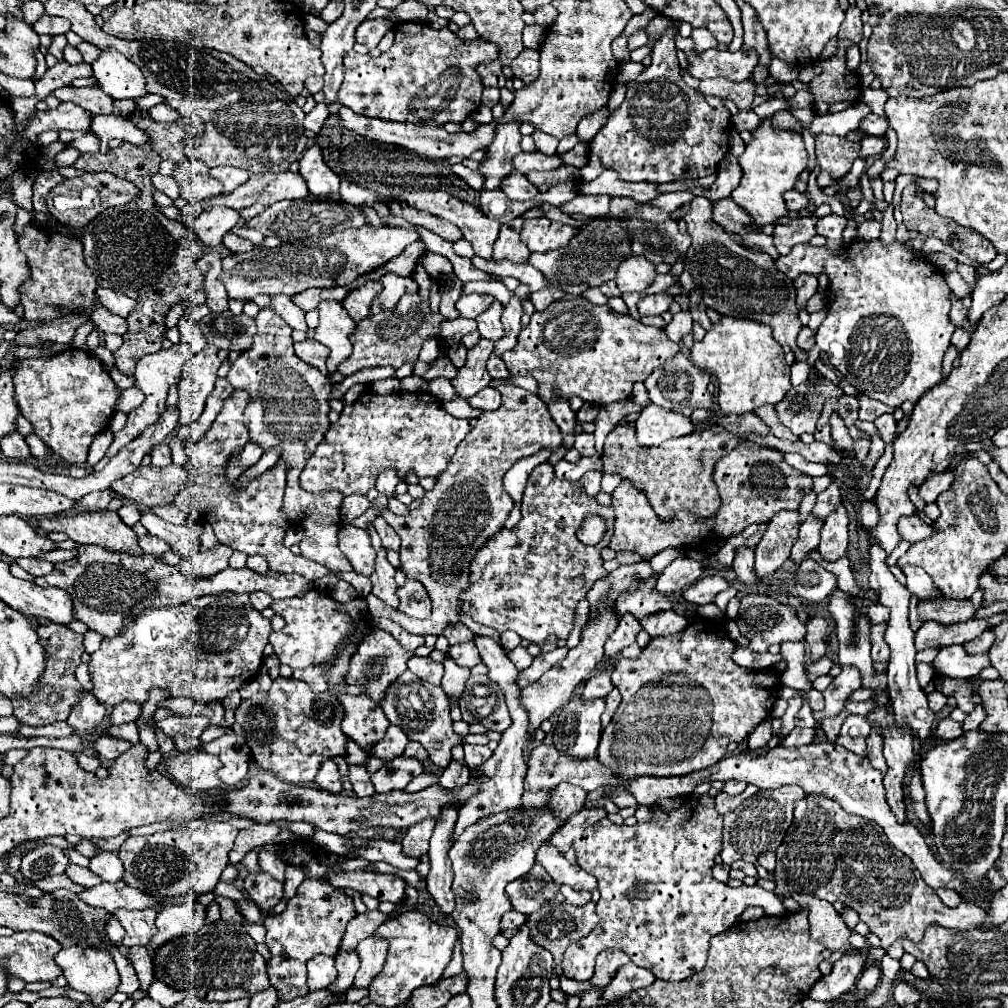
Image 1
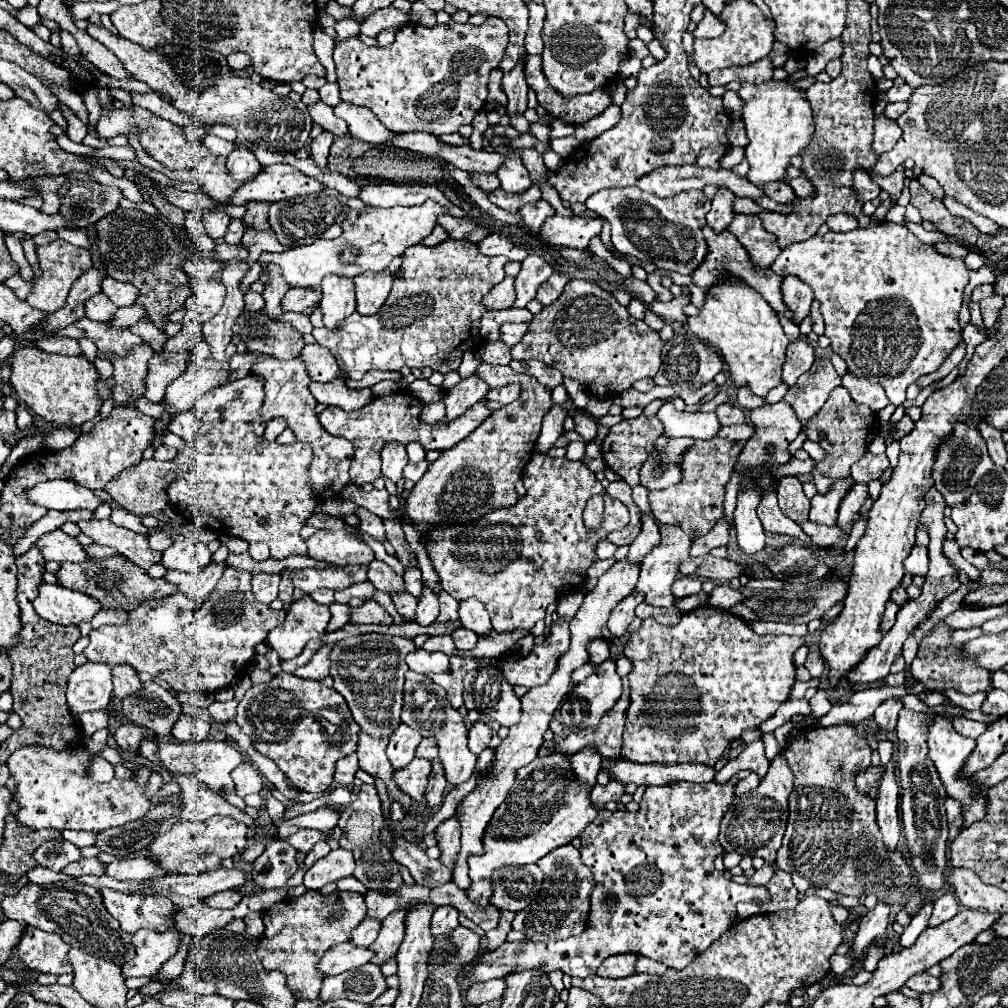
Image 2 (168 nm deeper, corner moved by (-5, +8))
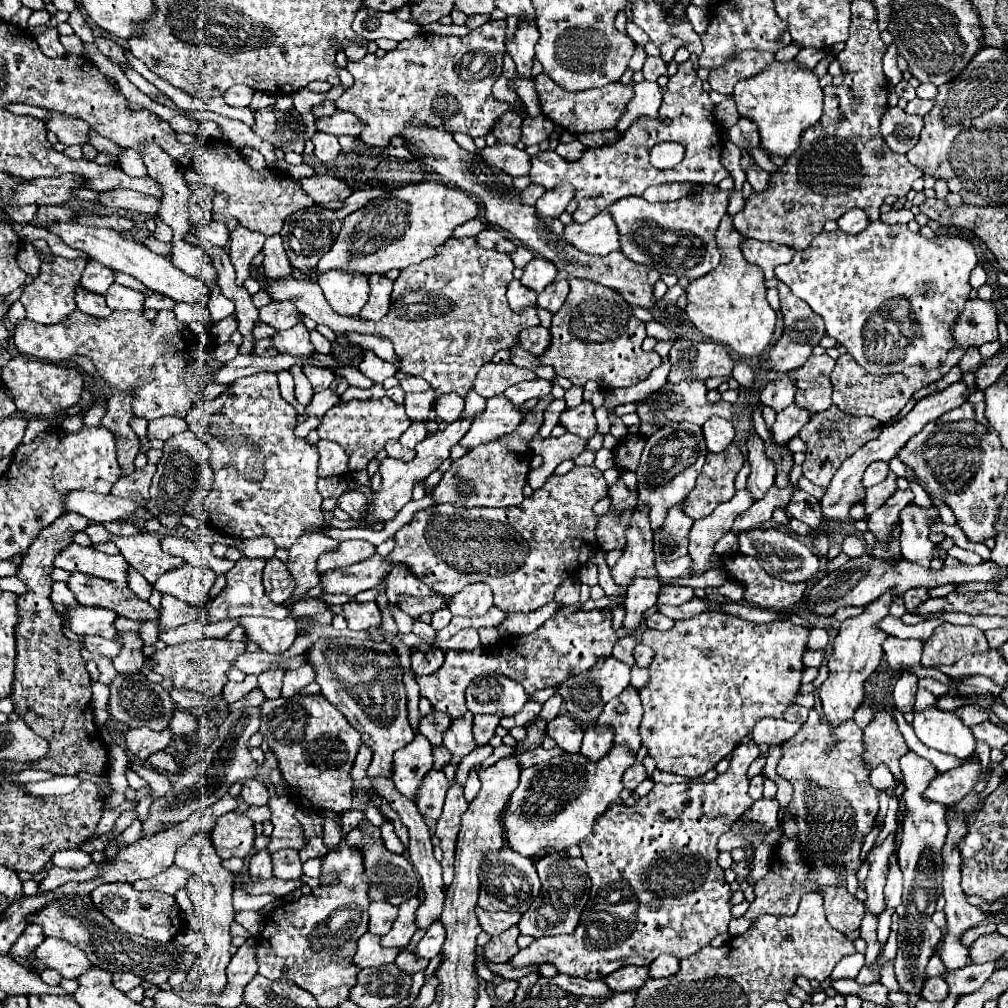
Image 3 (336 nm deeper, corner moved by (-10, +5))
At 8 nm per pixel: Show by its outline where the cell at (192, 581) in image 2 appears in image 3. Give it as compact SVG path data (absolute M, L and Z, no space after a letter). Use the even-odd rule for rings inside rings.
M165 598L161 600L161 616L159 616L159 630L177 628L181 624L187 624L197 618L197 612L191 606L185 606L183 602L177 602L177 598Z

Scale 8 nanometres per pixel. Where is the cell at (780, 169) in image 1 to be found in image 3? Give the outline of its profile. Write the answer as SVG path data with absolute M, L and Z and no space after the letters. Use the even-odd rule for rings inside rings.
M797 60L771 62L759 74L739 80L733 90L733 100L741 116L751 118L759 126L761 148L787 158L801 142L803 130L817 124L823 114L823 90L813 70L803 68Z

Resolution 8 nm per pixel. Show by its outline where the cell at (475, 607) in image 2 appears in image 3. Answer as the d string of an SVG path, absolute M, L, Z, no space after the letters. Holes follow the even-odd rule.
M469 584L449 602L449 610L453 612L453 616L481 616L491 606L493 592L487 584Z

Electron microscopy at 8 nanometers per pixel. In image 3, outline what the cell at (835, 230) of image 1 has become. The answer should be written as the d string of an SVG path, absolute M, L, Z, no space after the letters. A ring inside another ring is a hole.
M855 208L855 210L849 210L845 216L841 216L837 220L837 224L847 234L859 234L859 232L863 232L867 228L869 218L867 218L867 214L863 210L857 210Z

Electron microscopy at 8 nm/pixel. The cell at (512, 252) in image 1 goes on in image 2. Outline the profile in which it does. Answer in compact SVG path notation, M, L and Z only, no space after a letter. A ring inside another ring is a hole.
M540 199L540 201L536 201L536 203L530 203L530 205L520 207L518 215L520 215L522 223L528 227L528 233L530 233L530 235L536 235L536 233L540 231L540 223L544 223L546 217L554 215L554 209L550 207L548 201Z

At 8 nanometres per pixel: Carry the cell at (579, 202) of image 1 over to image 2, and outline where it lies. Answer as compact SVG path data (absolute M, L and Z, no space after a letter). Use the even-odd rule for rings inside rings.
M638 187L604 189L586 199L586 207L606 217L612 225L612 245L620 253L634 255L638 261L650 261L664 271L690 275L706 255L706 243L700 227L706 223L710 201L702 191L682 191L674 197L656 197Z

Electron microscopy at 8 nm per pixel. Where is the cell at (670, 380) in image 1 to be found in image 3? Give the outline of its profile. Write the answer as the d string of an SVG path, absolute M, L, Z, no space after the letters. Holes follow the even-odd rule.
M677 338L671 346L669 360L673 364L669 382L681 382L685 378L713 378L729 376L735 362L727 352L727 346L713 342L695 342L689 338Z

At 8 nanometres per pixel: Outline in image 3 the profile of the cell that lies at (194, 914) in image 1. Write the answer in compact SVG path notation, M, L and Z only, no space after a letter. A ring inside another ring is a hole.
M133 974L113 976L113 986L115 986L117 990L123 990L123 992L127 992L127 990L131 990L131 988L139 986L141 982L143 982L143 980L141 980L141 978L137 978L137 976L133 976Z

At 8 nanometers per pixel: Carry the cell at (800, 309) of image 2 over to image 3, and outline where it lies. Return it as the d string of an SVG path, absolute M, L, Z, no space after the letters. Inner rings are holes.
M783 282L777 284L777 290L779 290L779 300L781 300L781 312L783 312L785 326L783 326L783 334L777 340L777 344L767 350L767 354L763 358L765 364L761 364L761 368L775 370L775 372L791 372L791 370L795 370L795 368L799 368L807 362L813 348L825 336L825 324L821 322L821 316L813 314L811 306L807 302L803 302L801 298L795 298L793 292Z

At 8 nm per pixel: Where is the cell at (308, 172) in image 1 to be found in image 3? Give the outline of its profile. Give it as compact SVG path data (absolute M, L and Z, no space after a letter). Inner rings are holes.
M317 132L313 138L311 138L313 146L315 146L315 156L321 160L321 162L331 162L337 158L337 154L341 152L341 146L339 146L339 140L329 136L329 134L321 134Z

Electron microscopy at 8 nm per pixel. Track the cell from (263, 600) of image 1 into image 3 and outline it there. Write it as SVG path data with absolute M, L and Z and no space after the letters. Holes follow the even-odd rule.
M279 558L267 560L263 570L263 586L265 586L265 594L275 604L285 604L291 598L293 590L297 588L293 576L289 574L289 570Z

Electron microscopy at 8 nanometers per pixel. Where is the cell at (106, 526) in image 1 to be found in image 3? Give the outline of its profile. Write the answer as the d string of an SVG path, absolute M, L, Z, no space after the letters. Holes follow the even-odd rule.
M141 532L135 536L113 536L111 540L119 546L125 560L149 584L153 584L161 574L181 568L185 564L185 560L161 550L161 538L157 534Z

